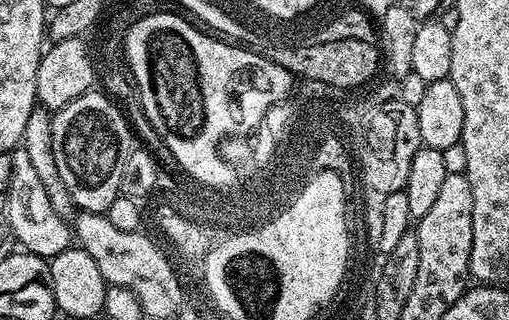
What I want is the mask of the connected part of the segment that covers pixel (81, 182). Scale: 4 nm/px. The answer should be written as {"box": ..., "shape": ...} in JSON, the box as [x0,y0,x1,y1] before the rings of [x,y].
{"box":[52,90,134,213],"shape":[[[100,90],[83,92],[81,96],[74,98],[74,102],[70,102],[52,116],[54,162],[58,162],[58,174],[62,174],[62,182],[66,182],[66,190],[70,190],[72,203],[77,209],[107,213],[110,202],[114,202],[114,198],[121,195],[119,183],[126,158],[134,149],[132,140],[134,142],[134,132],[124,113]]]}

